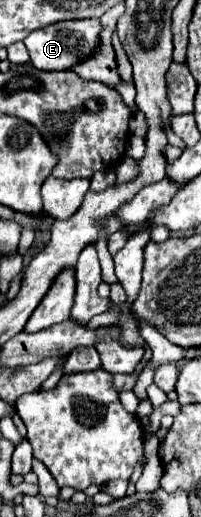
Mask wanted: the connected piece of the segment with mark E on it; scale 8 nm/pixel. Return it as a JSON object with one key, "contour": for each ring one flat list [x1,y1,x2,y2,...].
{"contour":[[97,18,93,20,71,20,71,22,57,22,51,24,47,28,39,28,35,32,31,32,23,42,29,50,31,56,31,64,39,70,65,70,71,64,87,58,95,46,99,44,99,32,101,32,101,24]]}

